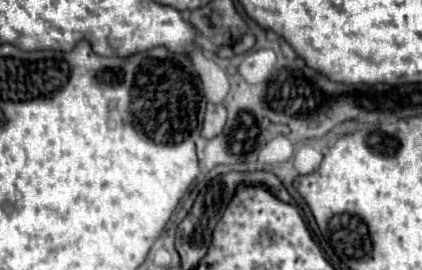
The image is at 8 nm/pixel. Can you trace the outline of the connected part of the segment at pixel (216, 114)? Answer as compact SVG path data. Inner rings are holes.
M210 103L206 109L204 123L202 123L202 137L212 139L212 137L220 135L224 129L224 123L226 123L226 107Z

